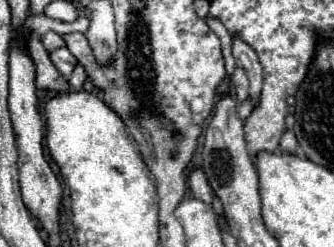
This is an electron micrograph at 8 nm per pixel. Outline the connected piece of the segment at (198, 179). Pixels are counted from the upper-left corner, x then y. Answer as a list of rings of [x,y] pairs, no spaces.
[[[194,167],[190,171],[190,177],[188,179],[190,179],[190,193],[196,199],[200,199],[204,203],[212,203],[214,201],[212,187],[210,187],[210,183],[208,183],[208,179],[206,179],[206,175],[204,175],[204,171],[200,167]]]

